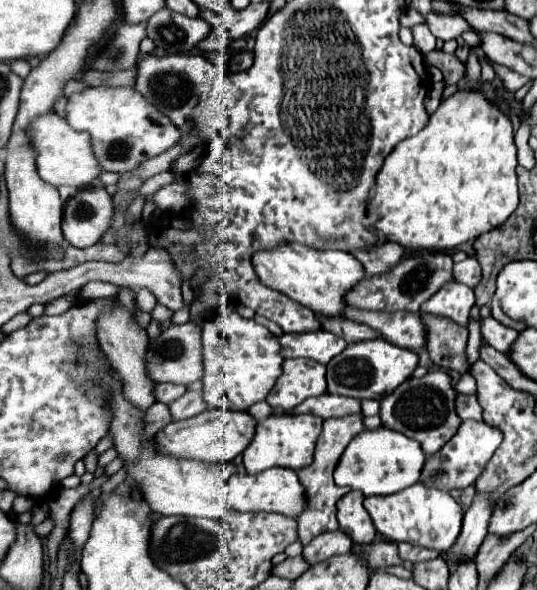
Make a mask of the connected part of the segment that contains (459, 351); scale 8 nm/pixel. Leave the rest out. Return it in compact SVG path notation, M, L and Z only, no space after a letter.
M421 313L427 325L427 351L433 363L443 369L453 369L457 373L467 373L467 327L457 327L445 317L433 317Z

